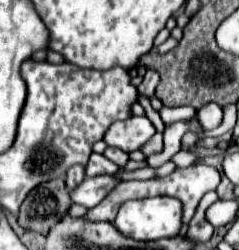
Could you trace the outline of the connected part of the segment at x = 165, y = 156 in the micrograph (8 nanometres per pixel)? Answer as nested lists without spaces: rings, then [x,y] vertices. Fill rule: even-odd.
[[[192,119],[192,121],[178,121],[170,127],[164,129],[164,151],[158,156],[158,160],[154,160],[154,155],[147,157],[146,162],[151,167],[159,167],[168,163],[178,151],[180,151],[180,139],[186,131],[202,131],[198,119]]]

